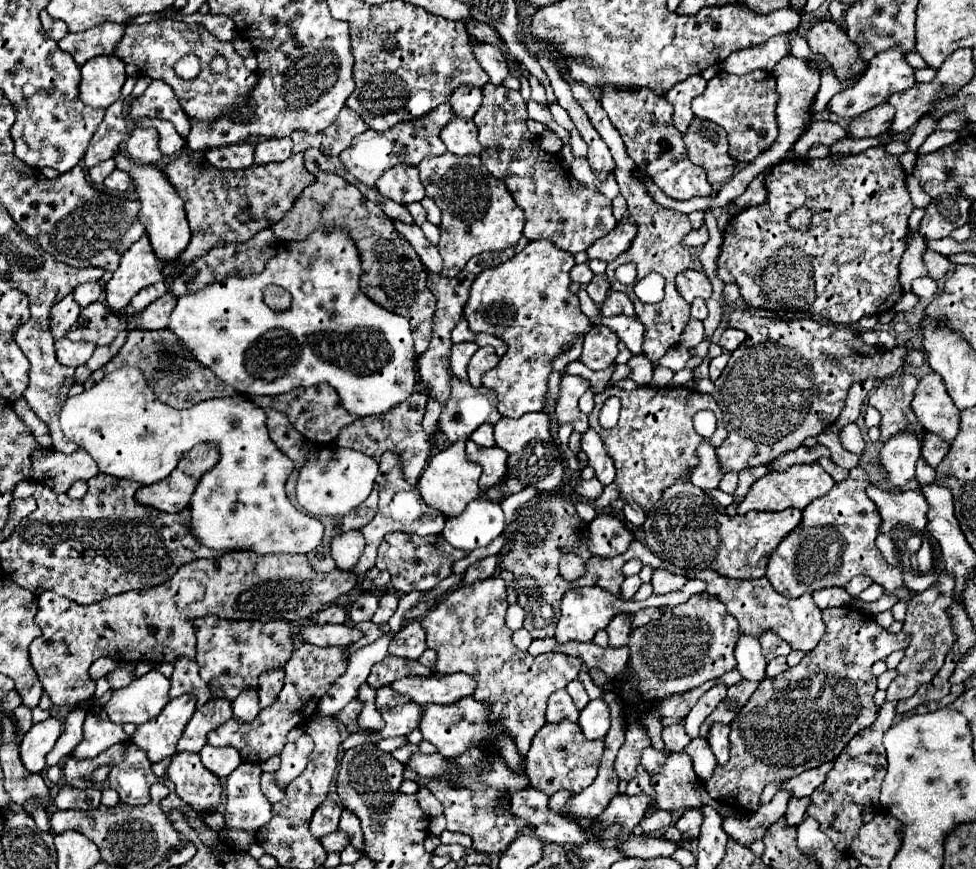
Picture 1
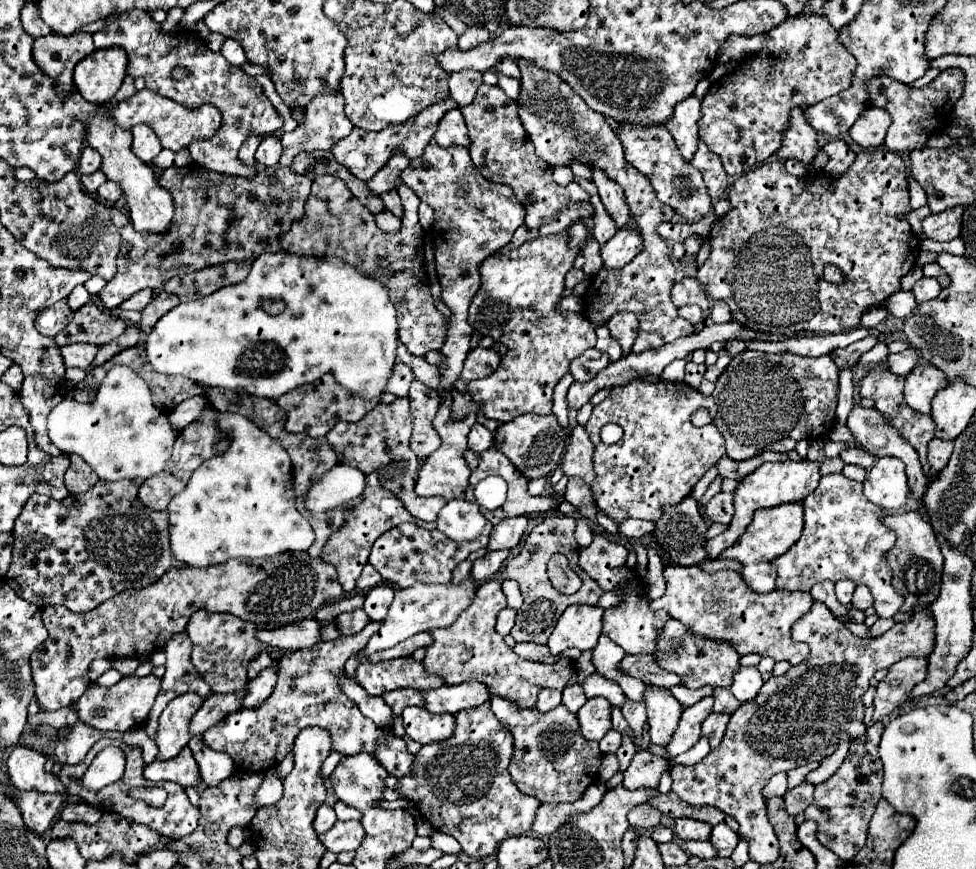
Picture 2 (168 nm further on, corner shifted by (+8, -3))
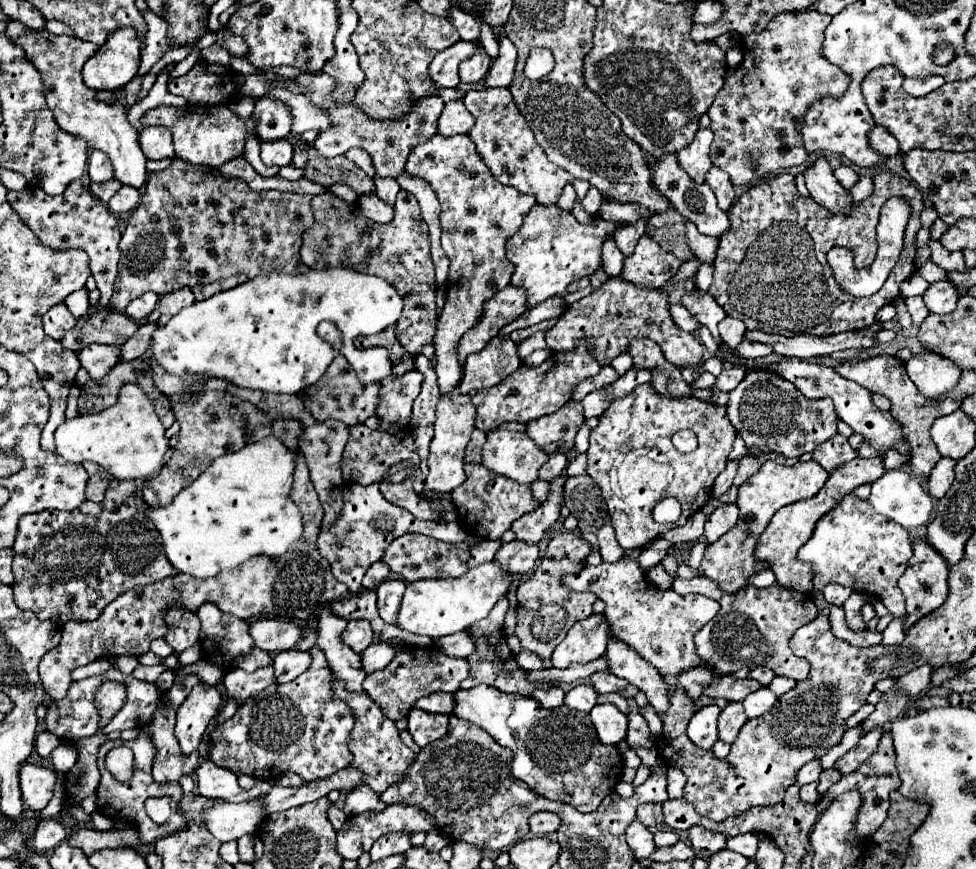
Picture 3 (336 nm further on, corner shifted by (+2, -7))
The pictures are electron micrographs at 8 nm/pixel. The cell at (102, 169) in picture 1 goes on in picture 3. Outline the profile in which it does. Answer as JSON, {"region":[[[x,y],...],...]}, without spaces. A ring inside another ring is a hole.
{"region":[[[108,180],[108,182],[104,182],[104,184],[90,184],[90,190],[92,190],[92,194],[100,200],[100,202],[108,202],[110,198],[112,198],[112,194],[114,192],[118,192],[120,190],[120,182],[118,180]]]}

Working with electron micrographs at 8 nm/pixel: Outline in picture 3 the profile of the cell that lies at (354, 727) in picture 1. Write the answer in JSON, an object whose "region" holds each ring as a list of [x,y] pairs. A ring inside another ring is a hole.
{"region":[[[314,646],[310,648],[310,654],[312,654],[312,666],[304,674],[300,674],[292,682],[286,682],[284,686],[270,684],[266,690],[262,690],[262,694],[256,694],[254,698],[250,698],[250,702],[242,704],[230,720],[218,724],[210,732],[210,740],[204,756],[212,760],[216,766],[232,770],[236,776],[248,774],[256,780],[264,780],[272,784],[284,772],[296,772],[306,780],[318,780],[318,778],[328,778],[330,774],[346,768],[352,760],[352,754],[346,742],[354,726],[354,716],[352,716],[352,710],[346,706],[346,702],[330,694],[332,678],[322,650]]]}

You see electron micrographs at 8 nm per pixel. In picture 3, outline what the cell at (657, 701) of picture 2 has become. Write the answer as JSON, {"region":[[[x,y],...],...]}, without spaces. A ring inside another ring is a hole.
{"region":[[[614,636],[608,638],[606,664],[612,674],[616,674],[616,676],[628,680],[630,684],[634,684],[636,688],[640,688],[656,712],[664,712],[670,706],[668,686],[664,682],[664,678],[658,674],[658,670],[654,670],[654,666],[650,666],[642,656],[634,654],[634,650],[630,650],[630,646],[624,646]]]}

